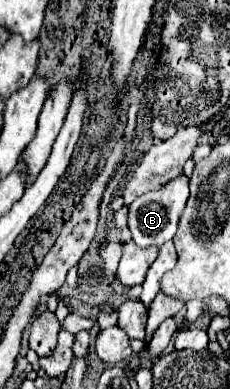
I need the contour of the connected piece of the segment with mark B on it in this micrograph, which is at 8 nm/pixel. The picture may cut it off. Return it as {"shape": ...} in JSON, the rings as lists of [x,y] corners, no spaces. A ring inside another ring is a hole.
{"shape":[[[185,174],[177,176],[175,180],[171,180],[169,184],[165,184],[163,188],[159,190],[153,190],[153,192],[147,192],[143,196],[139,196],[131,206],[129,206],[129,230],[133,234],[133,242],[139,246],[139,248],[149,248],[149,246],[161,246],[165,242],[169,242],[175,232],[177,232],[177,224],[179,224],[179,218],[185,210],[185,202],[189,198],[189,180]]]}

